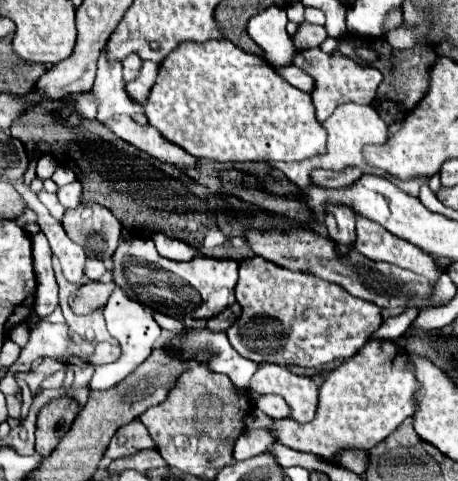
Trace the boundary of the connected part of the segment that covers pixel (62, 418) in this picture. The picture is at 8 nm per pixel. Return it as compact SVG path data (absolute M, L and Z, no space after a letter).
M60 398L46 404L38 414L38 430L36 430L36 452L40 458L48 458L64 432L70 428L80 408L70 398Z

